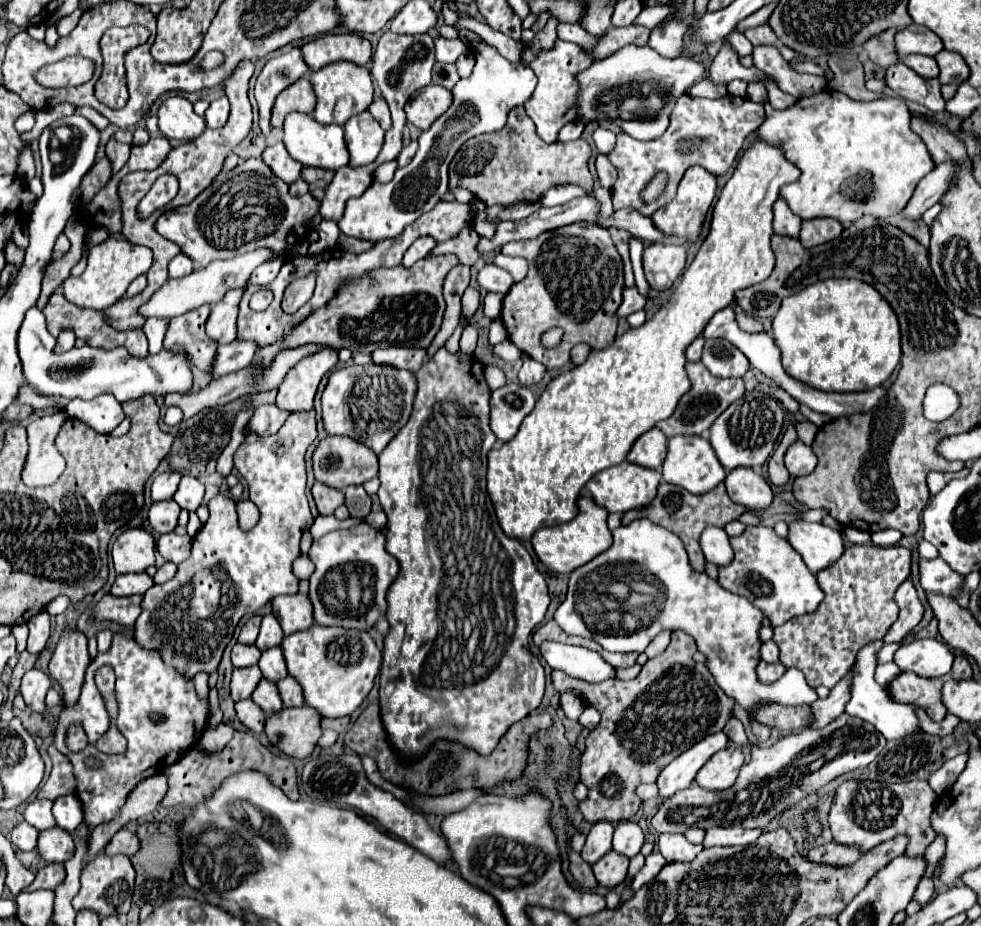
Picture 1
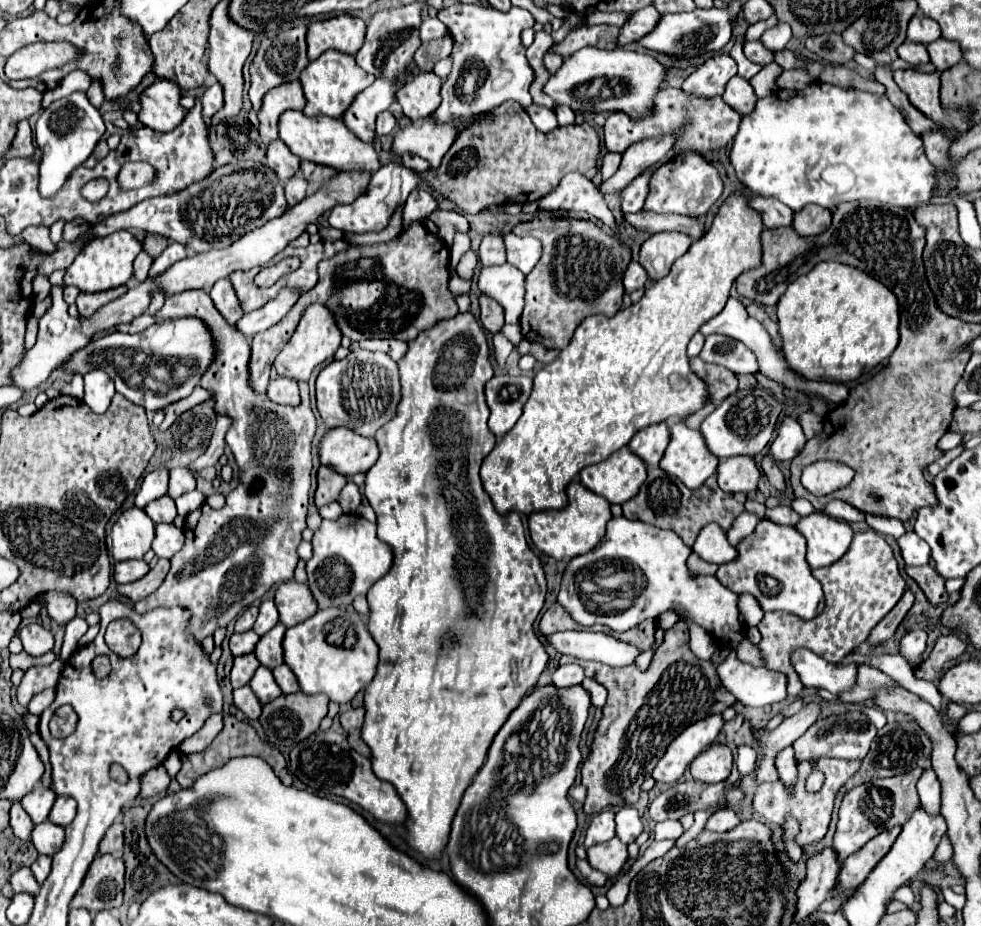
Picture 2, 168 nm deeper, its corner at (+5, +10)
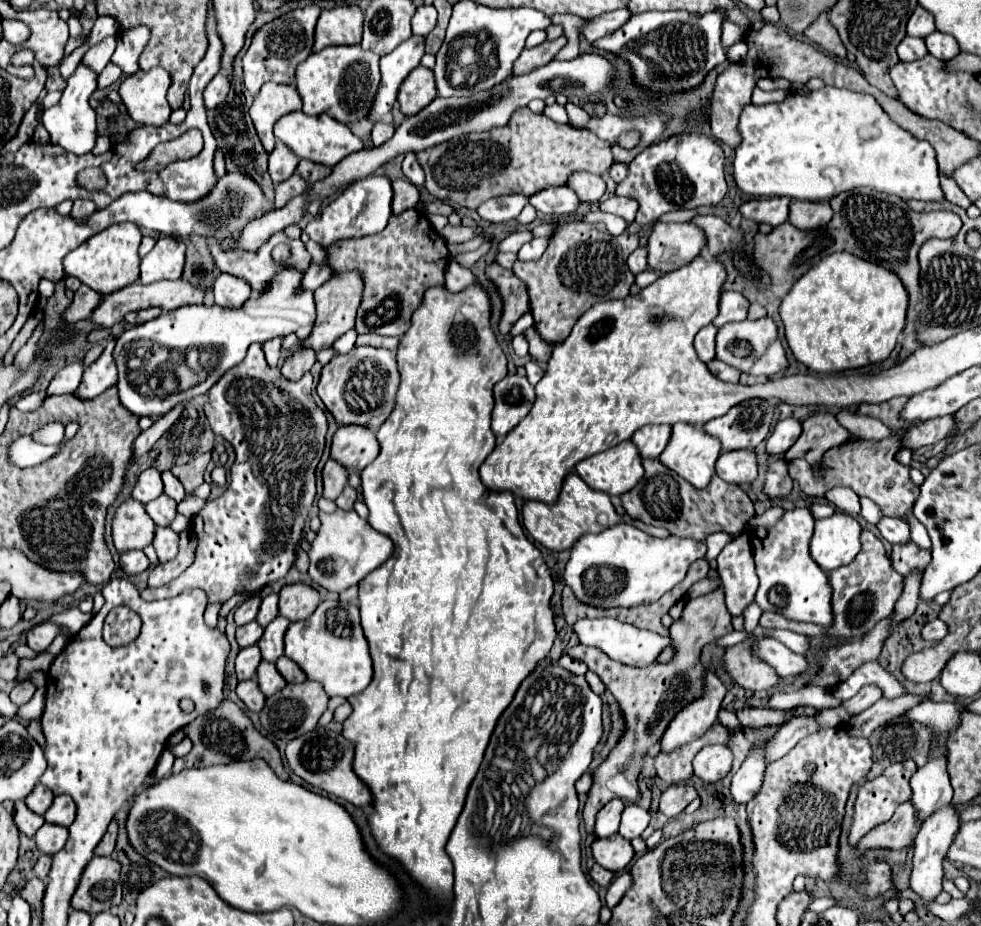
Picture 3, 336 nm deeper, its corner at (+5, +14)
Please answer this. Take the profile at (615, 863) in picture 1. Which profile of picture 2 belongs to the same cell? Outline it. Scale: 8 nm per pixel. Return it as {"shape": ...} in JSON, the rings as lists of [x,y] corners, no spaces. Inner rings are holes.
{"shape":[[[619,838],[591,846],[587,850],[587,856],[589,856],[589,864],[607,876],[617,876],[625,866],[625,862],[629,860],[627,846]]]}

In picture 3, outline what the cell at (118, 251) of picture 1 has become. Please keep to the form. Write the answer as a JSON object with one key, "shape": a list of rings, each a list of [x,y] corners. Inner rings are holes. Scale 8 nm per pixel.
{"shape":[[[131,222],[113,224],[65,256],[63,260],[65,274],[79,278],[85,286],[93,288],[99,294],[111,294],[119,288],[133,284],[139,278],[139,262],[141,262],[137,256],[139,244],[141,232],[135,224]]]}

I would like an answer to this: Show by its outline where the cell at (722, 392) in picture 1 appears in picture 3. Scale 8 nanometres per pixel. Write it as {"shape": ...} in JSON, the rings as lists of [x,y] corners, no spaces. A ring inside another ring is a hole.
{"shape":[[[711,360],[711,362],[707,362],[707,368],[711,370],[713,376],[717,376],[717,378],[723,380],[723,382],[739,382],[739,374],[741,374],[741,372],[739,372],[737,368],[733,368],[733,366],[721,362],[721,360]]]}

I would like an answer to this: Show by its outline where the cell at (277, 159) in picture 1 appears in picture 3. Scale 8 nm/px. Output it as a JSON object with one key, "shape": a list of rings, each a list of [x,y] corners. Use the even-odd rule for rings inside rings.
{"shape":[[[277,142],[275,150],[269,154],[269,174],[271,174],[271,180],[275,184],[287,180],[295,172],[297,164],[299,164],[297,156],[293,156],[293,152],[289,152],[289,148],[285,148],[285,144]]]}

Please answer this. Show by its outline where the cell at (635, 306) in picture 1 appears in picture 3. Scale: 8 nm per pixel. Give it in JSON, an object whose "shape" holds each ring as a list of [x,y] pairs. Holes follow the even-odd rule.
{"shape":[[[637,248],[629,258],[627,258],[627,266],[633,274],[645,272],[647,270],[647,250],[645,248]]]}

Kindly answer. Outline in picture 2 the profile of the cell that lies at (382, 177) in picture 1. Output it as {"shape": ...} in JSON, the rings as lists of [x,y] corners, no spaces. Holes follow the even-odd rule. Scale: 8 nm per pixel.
{"shape":[[[283,112],[279,120],[279,138],[287,144],[287,148],[299,156],[301,160],[317,162],[323,166],[331,166],[337,172],[349,170],[349,168],[359,168],[359,170],[369,170],[377,172],[379,168],[379,154],[375,152],[373,144],[359,140],[345,124],[343,120],[333,120],[329,116],[305,116],[303,112]]]}

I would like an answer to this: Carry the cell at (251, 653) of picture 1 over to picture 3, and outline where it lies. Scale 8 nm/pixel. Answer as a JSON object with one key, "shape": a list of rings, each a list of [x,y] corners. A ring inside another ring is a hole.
{"shape":[[[249,622],[249,624],[237,628],[235,638],[237,638],[237,644],[239,644],[241,648],[245,648],[245,646],[257,644],[257,640],[259,640],[261,634],[263,634],[263,628],[261,628],[257,622]]]}

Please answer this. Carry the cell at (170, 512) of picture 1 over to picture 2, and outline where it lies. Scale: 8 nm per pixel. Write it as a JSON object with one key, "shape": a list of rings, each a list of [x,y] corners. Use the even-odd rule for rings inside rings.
{"shape":[[[161,496],[161,498],[153,500],[153,502],[149,502],[149,504],[145,506],[145,512],[147,512],[147,516],[149,516],[155,524],[161,524],[161,522],[171,524],[171,522],[175,520],[175,516],[177,516],[175,502],[173,502],[169,496]]]}

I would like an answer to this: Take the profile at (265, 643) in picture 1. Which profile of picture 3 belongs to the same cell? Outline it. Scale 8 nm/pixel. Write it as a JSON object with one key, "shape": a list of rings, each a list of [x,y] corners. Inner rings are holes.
{"shape":[[[269,594],[263,598],[261,602],[261,608],[259,608],[259,614],[257,614],[257,622],[265,628],[271,620],[275,620],[277,616],[277,594]]]}

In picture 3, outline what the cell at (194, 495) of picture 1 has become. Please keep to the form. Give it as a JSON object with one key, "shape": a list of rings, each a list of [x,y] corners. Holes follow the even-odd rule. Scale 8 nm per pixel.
{"shape":[[[163,472],[163,484],[165,484],[165,494],[171,496],[173,500],[181,502],[185,498],[185,488],[183,484],[171,474],[171,472]]]}

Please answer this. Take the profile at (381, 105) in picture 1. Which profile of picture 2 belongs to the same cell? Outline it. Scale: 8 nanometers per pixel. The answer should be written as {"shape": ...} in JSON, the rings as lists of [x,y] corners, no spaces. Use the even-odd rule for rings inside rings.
{"shape":[[[383,112],[379,118],[377,118],[377,136],[387,136],[391,134],[395,128],[395,118],[391,112]]]}

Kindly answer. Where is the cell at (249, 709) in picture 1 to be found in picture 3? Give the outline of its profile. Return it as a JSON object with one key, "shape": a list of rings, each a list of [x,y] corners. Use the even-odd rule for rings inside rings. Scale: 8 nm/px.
{"shape":[[[255,678],[239,682],[237,684],[237,696],[251,712],[259,712],[265,704],[265,696],[259,692],[259,686],[257,686]]]}

